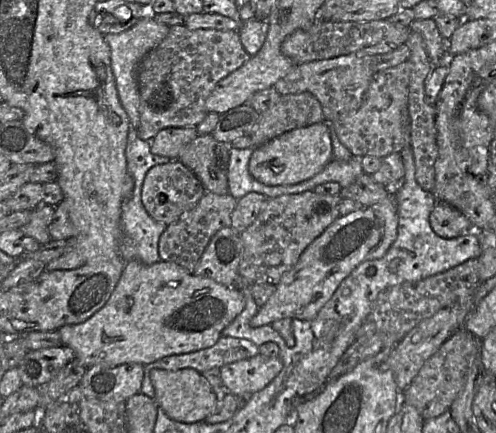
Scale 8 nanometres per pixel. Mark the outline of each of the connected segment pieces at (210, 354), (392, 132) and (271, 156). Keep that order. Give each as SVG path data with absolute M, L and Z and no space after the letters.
M220 336L211 347L197 351L169 355L144 366L144 376L140 393L155 398L155 390L150 380L152 369L176 371L194 369L199 373L212 368L221 368L239 360L254 357L259 354L259 346L244 338Z
M402 62L374 73L360 106L333 121L340 142L356 156L383 158L404 147L404 126L408 119L410 64Z
M317 122L285 132L255 147L248 170L254 179L268 186L290 185L307 180L333 160L332 142L327 124Z

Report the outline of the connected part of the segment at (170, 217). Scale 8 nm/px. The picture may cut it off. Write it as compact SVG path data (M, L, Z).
M172 160L152 167L145 176L141 199L147 213L157 222L170 225L192 210L206 193L199 178L183 163Z

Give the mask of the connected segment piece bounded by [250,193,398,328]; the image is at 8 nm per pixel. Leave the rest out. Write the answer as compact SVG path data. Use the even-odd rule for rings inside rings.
M395 194L371 206L339 216L301 253L298 261L280 278L275 292L250 320L251 327L271 325L280 319L312 319L332 297L339 284L360 263L381 258L397 237Z

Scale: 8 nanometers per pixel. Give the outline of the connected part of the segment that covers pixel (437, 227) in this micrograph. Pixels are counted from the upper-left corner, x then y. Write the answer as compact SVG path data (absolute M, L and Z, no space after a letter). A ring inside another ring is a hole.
M437 202L429 215L429 223L435 234L452 239L473 233L468 218L446 202Z

